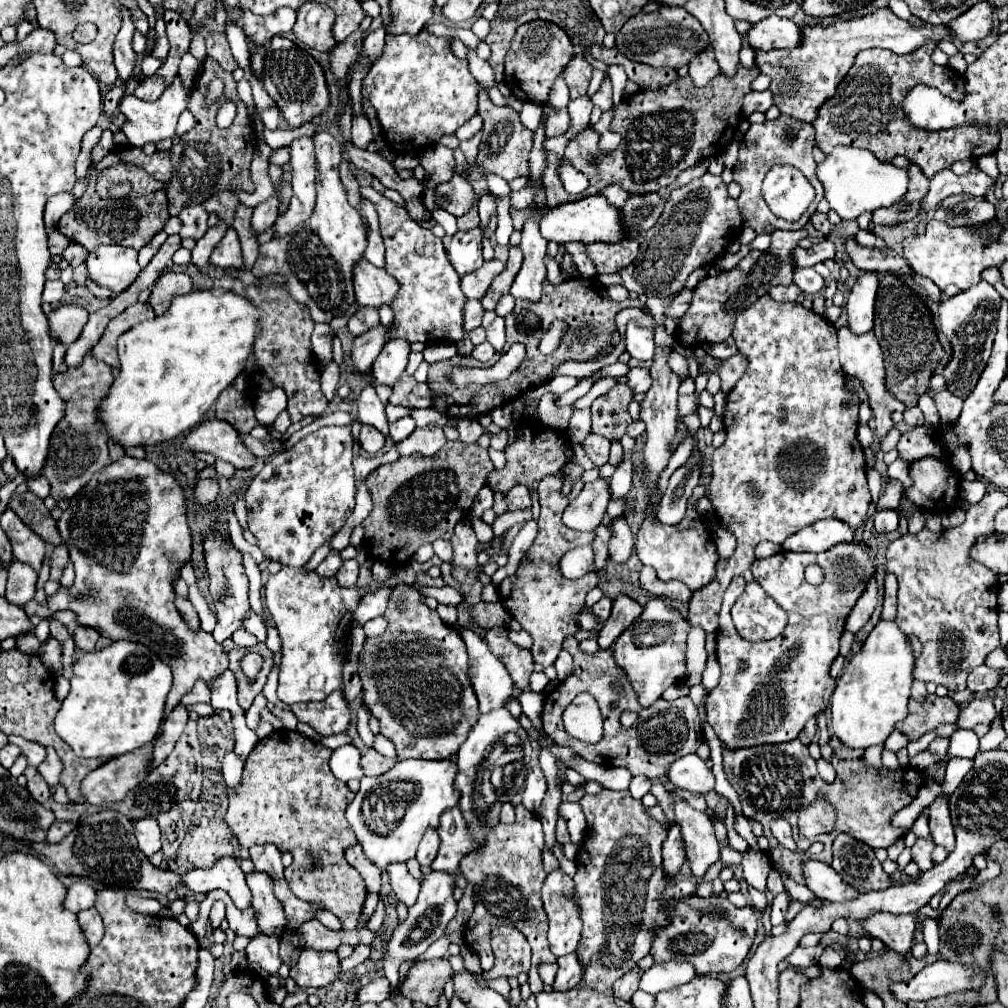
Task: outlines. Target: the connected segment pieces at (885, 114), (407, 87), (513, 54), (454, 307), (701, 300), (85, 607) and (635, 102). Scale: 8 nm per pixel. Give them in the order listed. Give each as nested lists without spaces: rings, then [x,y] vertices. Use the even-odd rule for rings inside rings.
[[[927,42],[925,46],[909,54],[893,54],[891,50],[881,48],[859,52],[849,74],[839,84],[835,98],[831,98],[827,106],[821,106],[819,118],[813,122],[815,138],[823,154],[829,156],[835,146],[865,148],[871,150],[883,162],[893,160],[897,154],[905,154],[931,180],[937,172],[951,168],[959,160],[975,160],[995,152],[999,146],[997,132],[979,130],[975,126],[959,126],[957,130],[939,132],[915,130],[907,122],[907,118],[903,118],[903,112],[899,112],[899,102],[903,100],[903,94],[915,84],[935,86],[941,90],[941,94],[953,100],[963,100],[965,78],[949,66],[937,66],[931,60],[933,50],[935,44]]]
[[[421,30],[415,36],[389,34],[385,38],[383,56],[379,58],[379,62],[375,62],[375,66],[363,78],[363,88],[361,88],[361,98],[375,108],[377,120],[383,132],[387,134],[389,144],[415,150],[409,154],[419,154],[419,150],[425,150],[431,144],[437,144],[437,140],[443,134],[453,134],[471,116],[475,116],[477,94],[479,94],[479,88],[473,74],[469,72],[467,59],[459,59],[451,52],[451,38],[435,36],[427,30]]]
[[[533,20],[533,22],[519,26],[511,42],[511,48],[505,56],[505,82],[511,94],[525,102],[545,104],[555,78],[561,74],[563,66],[571,60],[573,54],[575,54],[575,48],[569,36],[553,22]]]
[[[361,188],[361,196],[371,200],[379,214],[381,236],[385,242],[385,270],[399,280],[401,292],[395,298],[395,326],[387,332],[387,342],[399,338],[399,334],[425,334],[427,340],[451,340],[457,342],[465,336],[463,328],[463,308],[465,294],[459,288],[459,276],[445,256],[441,238],[437,238],[429,228],[413,222],[405,208],[385,198],[375,188]]]
[[[775,230],[773,242],[767,252],[751,250],[735,268],[727,272],[719,272],[717,276],[703,278],[693,288],[693,300],[689,310],[681,318],[681,326],[675,334],[675,338],[683,346],[703,346],[707,342],[723,342],[731,336],[735,318],[741,310],[745,310],[749,304],[759,300],[763,294],[767,294],[767,286],[791,286],[793,284],[793,250],[797,248],[799,240],[807,236],[807,230]]]
[[[123,456],[115,464],[99,470],[99,474],[95,474],[95,478],[91,478],[91,482],[79,490],[75,498],[71,498],[69,508],[57,522],[57,528],[75,566],[75,584],[71,588],[59,588],[57,594],[49,596],[49,608],[53,612],[73,610],[77,612],[77,624],[91,626],[101,636],[111,640],[141,642],[159,654],[159,658],[169,664],[173,672],[173,686],[167,696],[165,716],[169,716],[181,698],[193,690],[197,680],[211,686],[213,680],[227,670],[227,654],[221,644],[217,644],[205,630],[191,630],[173,604],[173,576],[179,576],[183,564],[189,562],[191,556],[185,492],[173,474],[163,472],[149,460]]]
[[[739,64],[739,78],[735,78],[735,82],[727,82],[727,78],[719,74],[705,88],[695,88],[691,78],[679,78],[663,90],[641,90],[635,96],[625,98],[615,108],[611,120],[611,132],[621,134],[621,144],[611,156],[599,158],[601,162],[597,162],[595,166],[589,164],[593,160],[591,156],[597,156],[597,132],[593,132],[591,128],[569,142],[563,158],[555,158],[555,154],[549,152],[547,174],[543,176],[547,206],[555,208],[565,202],[595,196],[613,184],[619,184],[629,194],[649,194],[657,192],[663,186],[669,186],[671,182],[675,182],[679,172],[693,166],[705,156],[719,154],[727,146],[739,126],[743,98],[751,92],[751,82],[757,76],[757,68],[747,70]],[[563,162],[571,164],[589,178],[589,188],[585,192],[569,194],[565,190],[557,174],[557,168]]]

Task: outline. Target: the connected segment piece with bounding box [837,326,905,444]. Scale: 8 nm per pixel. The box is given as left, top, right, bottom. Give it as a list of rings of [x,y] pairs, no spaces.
[[[845,326],[839,328],[837,332],[839,336],[839,360],[841,360],[841,368],[845,374],[855,376],[861,380],[865,392],[869,394],[869,402],[873,408],[873,416],[875,416],[875,436],[877,442],[881,444],[883,438],[887,436],[887,432],[893,428],[893,420],[891,420],[891,412],[899,410],[903,412],[905,406],[899,404],[899,400],[895,400],[887,390],[885,390],[885,366],[883,366],[883,352],[881,346],[877,342],[877,338],[873,336],[873,332],[865,334],[865,336],[855,336],[851,334]]]

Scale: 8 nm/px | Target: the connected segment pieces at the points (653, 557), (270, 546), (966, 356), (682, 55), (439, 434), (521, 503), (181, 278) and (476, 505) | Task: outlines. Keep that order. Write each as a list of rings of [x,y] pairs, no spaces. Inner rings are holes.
[[[697,486],[693,490],[693,494],[689,498],[689,504],[687,504],[685,518],[675,526],[661,524],[653,516],[645,518],[639,532],[637,532],[637,542],[635,542],[635,550],[637,550],[639,560],[645,566],[653,566],[661,580],[665,580],[665,582],[667,580],[681,580],[693,592],[707,586],[715,578],[715,562],[719,560],[713,534],[709,532],[707,524],[703,522],[701,514],[695,508],[699,498],[705,496],[705,490],[707,490],[705,486]]]
[[[325,426],[265,462],[245,494],[249,530],[265,556],[283,566],[305,566],[315,548],[347,522],[355,508],[351,446],[349,426]]]
[[[983,280],[971,290],[959,292],[939,304],[935,328],[937,328],[937,334],[947,338],[953,348],[953,356],[941,372],[947,380],[951,394],[967,398],[967,394],[975,388],[981,372],[985,370],[991,354],[991,346],[993,346],[993,336],[997,332],[999,304],[1001,304],[1001,296],[995,292],[993,286],[989,286]]]
[[[661,6],[657,12],[635,14],[627,20],[627,24],[617,32],[615,46],[621,54],[625,54],[633,62],[649,64],[653,68],[681,68],[691,62],[699,52],[703,52],[711,44],[709,34],[701,26],[697,18],[687,14],[683,8]]]
[[[429,424],[425,428],[417,428],[415,434],[409,438],[401,440],[395,444],[399,456],[411,456],[411,454],[421,454],[421,456],[433,456],[437,450],[443,448],[445,444],[445,434],[443,428],[437,424]]]
[[[525,486],[511,488],[511,490],[505,494],[505,502],[507,502],[509,512],[511,512],[511,510],[519,510],[519,508],[531,508],[529,490],[527,490]]]
[[[167,270],[157,278],[157,282],[155,282],[153,290],[151,290],[151,296],[149,296],[149,304],[153,306],[155,314],[161,316],[161,314],[165,314],[169,310],[171,300],[175,296],[189,294],[191,290],[193,290],[193,282],[191,282],[191,278],[187,274]]]
[[[483,486],[483,490],[477,494],[475,502],[473,502],[473,508],[471,508],[471,514],[475,518],[481,518],[481,514],[487,510],[487,508],[493,508],[495,500],[493,500],[493,490],[489,486]]]

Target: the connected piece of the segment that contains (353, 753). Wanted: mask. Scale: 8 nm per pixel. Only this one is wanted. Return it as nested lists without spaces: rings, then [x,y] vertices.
[[[347,744],[347,746],[341,746],[341,748],[333,750],[333,756],[331,756],[331,772],[339,780],[343,780],[343,782],[347,782],[351,778],[361,780],[363,778],[361,752],[353,744]]]

